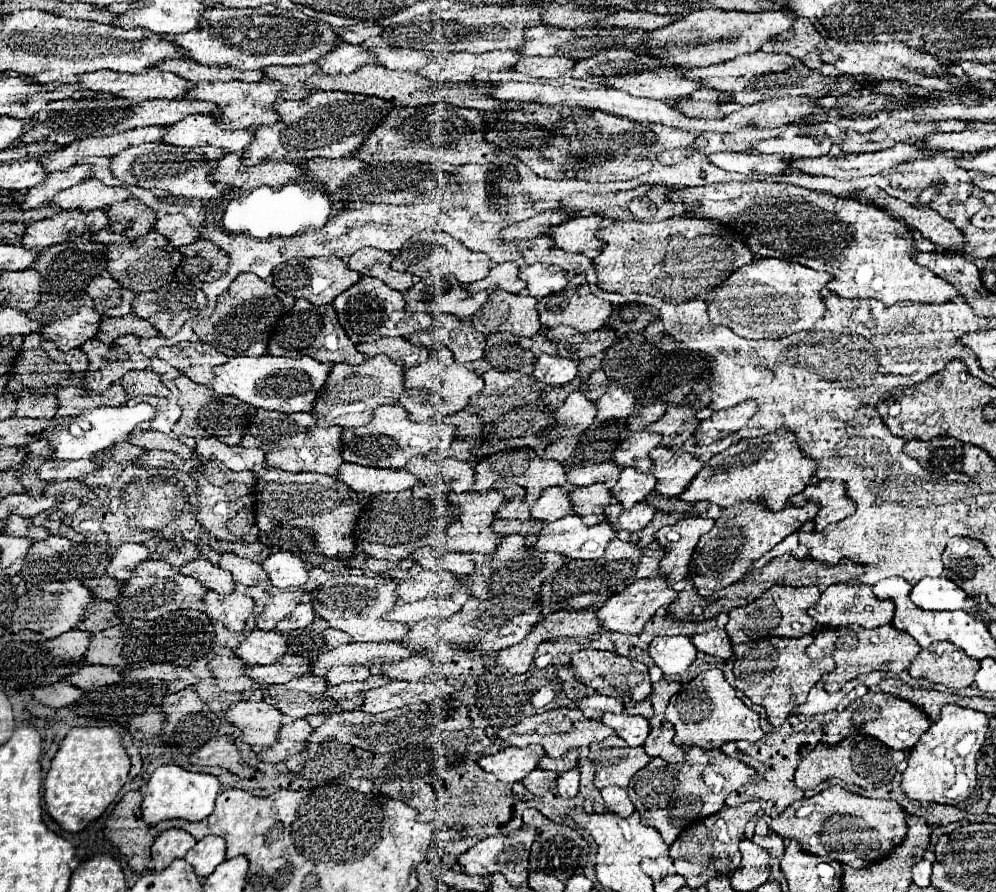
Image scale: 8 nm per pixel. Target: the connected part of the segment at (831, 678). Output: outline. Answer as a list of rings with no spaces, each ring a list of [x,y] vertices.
[[[892,624],[878,626],[878,628],[862,628],[862,626],[844,626],[844,628],[822,628],[818,630],[814,642],[808,646],[810,658],[822,658],[832,656],[836,662],[836,668],[822,676],[824,688],[828,692],[836,692],[844,686],[844,682],[858,678],[860,674],[874,672],[874,670],[886,670],[886,672],[902,672],[908,670],[912,658],[920,652],[920,646],[916,646],[916,640],[900,630],[896,630]]]

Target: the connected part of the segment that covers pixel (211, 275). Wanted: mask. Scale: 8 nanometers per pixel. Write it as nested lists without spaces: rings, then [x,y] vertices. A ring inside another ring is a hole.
[[[200,238],[178,250],[184,254],[184,268],[192,270],[192,276],[204,276],[204,280],[214,282],[228,274],[230,256],[226,256],[226,252],[211,241]],[[200,256],[202,256],[204,268],[196,268],[196,266],[200,266],[198,264]]]

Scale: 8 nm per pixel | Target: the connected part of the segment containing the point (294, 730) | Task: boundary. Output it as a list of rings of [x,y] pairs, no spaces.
[[[294,720],[292,724],[282,726],[280,738],[274,746],[268,746],[260,752],[260,760],[264,762],[284,762],[290,756],[306,750],[306,740],[312,734],[312,726],[308,720]]]

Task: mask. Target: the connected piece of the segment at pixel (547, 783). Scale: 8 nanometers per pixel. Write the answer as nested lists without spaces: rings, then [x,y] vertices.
[[[536,768],[522,782],[534,796],[544,796],[544,794],[550,792],[550,788],[556,782],[556,778],[558,778],[556,772],[546,772],[542,768]]]

